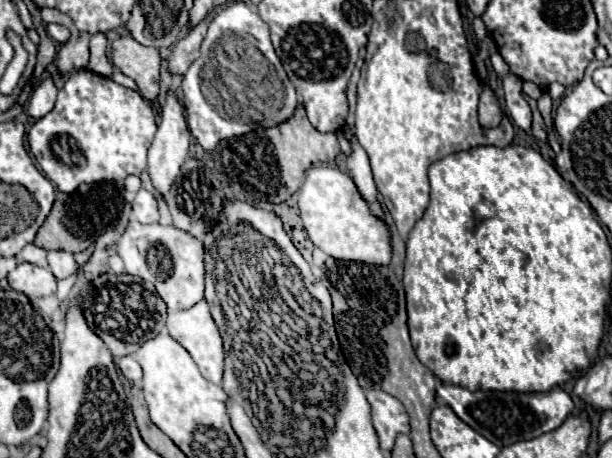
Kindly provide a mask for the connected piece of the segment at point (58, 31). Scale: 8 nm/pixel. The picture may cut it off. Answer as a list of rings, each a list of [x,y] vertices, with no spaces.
[[[49,24],[47,26],[47,34],[55,40],[55,42],[59,42],[59,44],[65,44],[67,40],[69,40],[69,30],[67,28],[63,28],[63,26],[59,26],[59,24]]]

